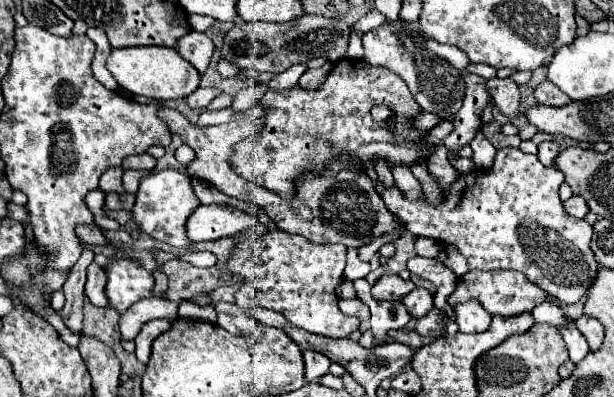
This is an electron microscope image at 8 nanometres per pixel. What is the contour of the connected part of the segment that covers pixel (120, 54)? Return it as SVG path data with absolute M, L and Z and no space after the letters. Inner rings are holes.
M163 46L113 48L107 58L107 70L113 74L113 78L125 92L155 100L187 98L199 86L199 72L185 58L181 58L175 48Z

